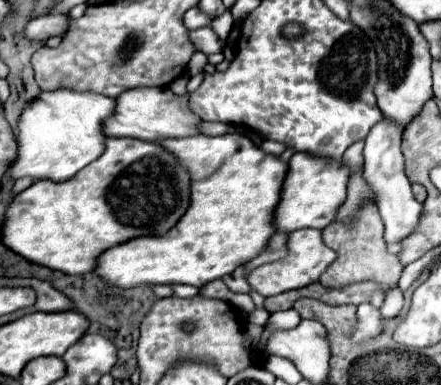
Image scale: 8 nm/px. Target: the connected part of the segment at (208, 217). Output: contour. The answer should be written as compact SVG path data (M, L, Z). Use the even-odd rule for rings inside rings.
M237 133L221 137L193 135L183 139L161 139L155 143L163 147L167 153L171 153L189 171L191 177L189 209L177 221L177 225L171 227L167 233L133 237L121 245L103 251L97 257L95 275L121 289L133 289L139 285L175 285L175 283L203 287L209 281L233 273L237 267L245 265L255 255L259 255L259 251L263 251L263 247L267 245L267 239L275 233L273 209L279 201L281 185L287 173L287 163L275 155L263 153L255 143Z

